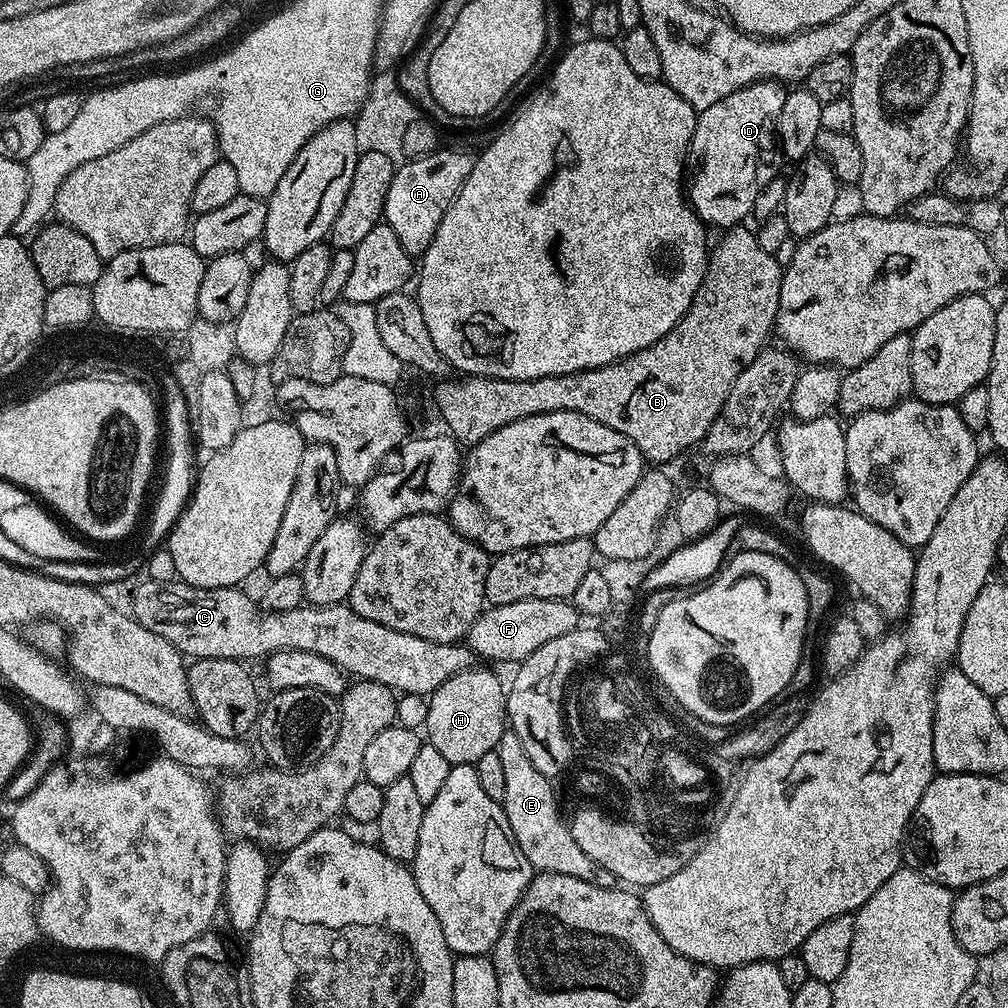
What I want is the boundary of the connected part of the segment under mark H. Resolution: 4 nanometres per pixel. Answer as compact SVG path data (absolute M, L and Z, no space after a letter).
M473 666L462 674L454 674L454 678L442 682L442 686L438 686L438 690L427 697L426 704L428 704L428 717L425 718L424 724L428 727L427 743L432 744L434 750L439 750L448 764L475 766L478 758L482 758L482 754L495 752L496 745L506 731L508 698L505 681L500 681L494 673L486 672L479 666Z

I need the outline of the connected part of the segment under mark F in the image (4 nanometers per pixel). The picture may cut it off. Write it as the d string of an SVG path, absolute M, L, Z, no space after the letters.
M522 598L522 602L506 602L485 607L480 617L470 626L466 643L477 657L497 660L500 664L515 665L525 660L534 650L545 646L560 635L581 627L582 617L576 611L571 599Z

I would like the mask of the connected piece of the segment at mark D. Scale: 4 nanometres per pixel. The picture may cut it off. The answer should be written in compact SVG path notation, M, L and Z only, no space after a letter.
M756 80L750 86L729 96L714 106L703 105L699 109L692 141L688 143L686 168L690 175L686 180L686 199L691 204L699 220L705 225L712 224L719 230L727 230L745 223L753 215L755 198L762 193L768 182L778 176L778 137L776 123L782 114L782 102L786 95L783 83L776 80Z

